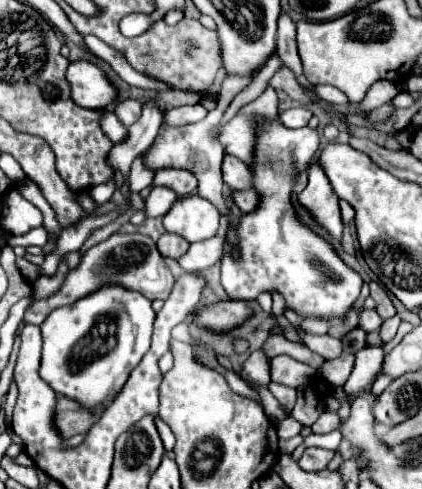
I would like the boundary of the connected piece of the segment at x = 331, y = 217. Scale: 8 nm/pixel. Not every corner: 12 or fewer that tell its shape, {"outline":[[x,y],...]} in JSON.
{"outline":[[320,162],[308,168],[298,200],[336,238],[342,236],[338,196]]}

